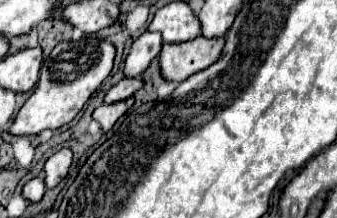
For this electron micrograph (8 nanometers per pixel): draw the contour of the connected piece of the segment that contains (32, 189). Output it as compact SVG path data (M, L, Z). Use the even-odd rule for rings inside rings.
M40 174L40 176L32 178L30 182L26 182L26 186L22 188L22 194L24 194L30 202L38 202L38 200L42 200L44 190L46 190L46 186L44 186L44 176Z

